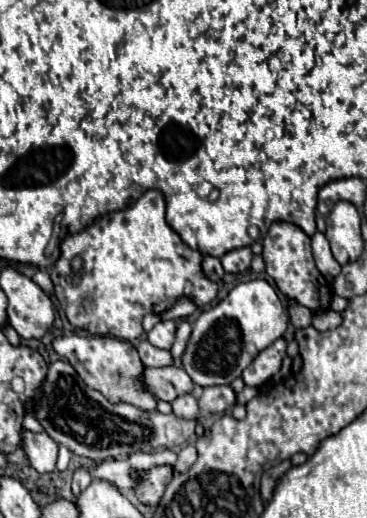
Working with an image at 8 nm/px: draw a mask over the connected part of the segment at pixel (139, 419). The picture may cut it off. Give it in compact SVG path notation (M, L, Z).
M68 361L50 363L38 399L30 401L28 409L56 443L94 461L108 457L120 459L136 451L180 447L194 435L194 427L198 425L196 419L182 419L174 413L162 415L160 411L142 411L126 401L112 403L100 391L90 389Z

